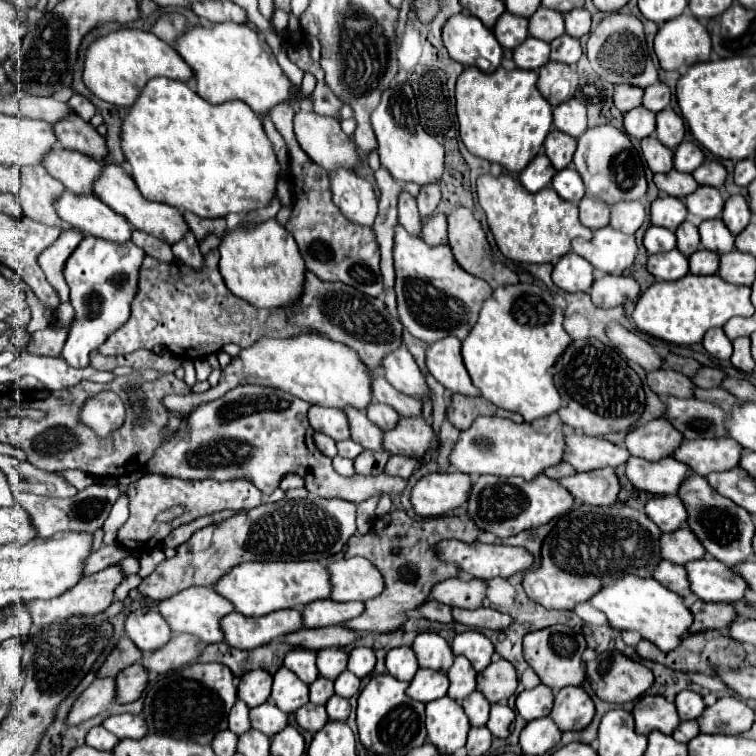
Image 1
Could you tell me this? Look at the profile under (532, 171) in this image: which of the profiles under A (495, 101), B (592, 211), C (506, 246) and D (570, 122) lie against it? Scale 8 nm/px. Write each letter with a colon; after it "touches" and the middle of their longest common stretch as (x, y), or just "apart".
A: touches (527, 164)
B: apart
C: touches (528, 190)
D: apart

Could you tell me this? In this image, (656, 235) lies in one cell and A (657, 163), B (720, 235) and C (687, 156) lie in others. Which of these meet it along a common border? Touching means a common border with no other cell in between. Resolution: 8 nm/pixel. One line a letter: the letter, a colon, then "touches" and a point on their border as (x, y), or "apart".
A: apart
B: apart
C: apart

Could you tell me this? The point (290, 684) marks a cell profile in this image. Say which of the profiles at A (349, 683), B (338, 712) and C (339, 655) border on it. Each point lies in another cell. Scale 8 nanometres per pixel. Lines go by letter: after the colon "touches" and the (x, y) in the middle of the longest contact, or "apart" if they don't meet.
A: apart
B: apart
C: apart

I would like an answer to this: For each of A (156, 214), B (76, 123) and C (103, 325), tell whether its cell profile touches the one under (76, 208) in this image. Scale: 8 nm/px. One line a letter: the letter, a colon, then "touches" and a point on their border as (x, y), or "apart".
A: touches (114, 210)
B: apart
C: touches (106, 240)

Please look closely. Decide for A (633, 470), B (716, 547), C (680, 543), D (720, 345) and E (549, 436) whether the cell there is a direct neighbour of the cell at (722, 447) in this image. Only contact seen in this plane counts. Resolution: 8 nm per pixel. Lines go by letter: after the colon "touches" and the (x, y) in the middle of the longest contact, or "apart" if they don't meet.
A: touches (683, 462)
B: touches (699, 474)
C: apart
D: apart
E: apart

